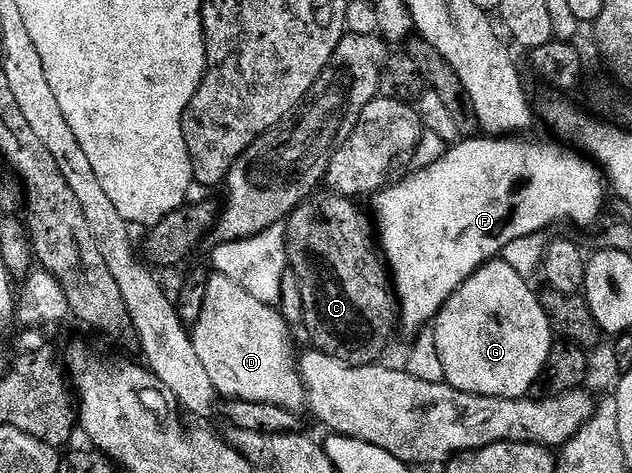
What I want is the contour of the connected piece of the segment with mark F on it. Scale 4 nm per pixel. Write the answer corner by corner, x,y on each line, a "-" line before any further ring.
466,137
453,144
447,150
436,165
428,165
428,169
420,169
407,174
398,180
397,183
383,187
377,195
373,196
374,215
376,220
376,235
380,240
380,250
385,258
387,268
392,276
392,290
398,300
398,310
400,312
401,330
417,333
427,326
431,321
437,319
438,312
451,299
460,285
468,281
477,273
485,263
497,260
502,251
512,241
520,237
537,235
545,232
545,227
550,227
553,223
558,223
561,219
567,219
570,223
575,223
578,227
590,227
602,215
602,206
606,203
606,191
608,195
608,183
603,172
589,158
583,157
577,150
569,151
561,142
558,143
537,143
530,137

